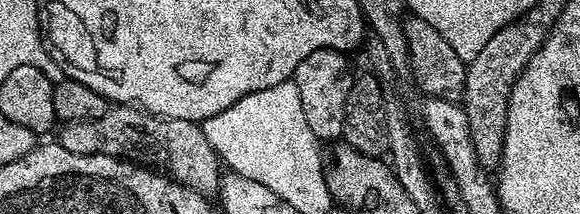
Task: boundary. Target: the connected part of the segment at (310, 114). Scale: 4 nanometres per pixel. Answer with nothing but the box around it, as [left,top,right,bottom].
[293,49,353,143]

